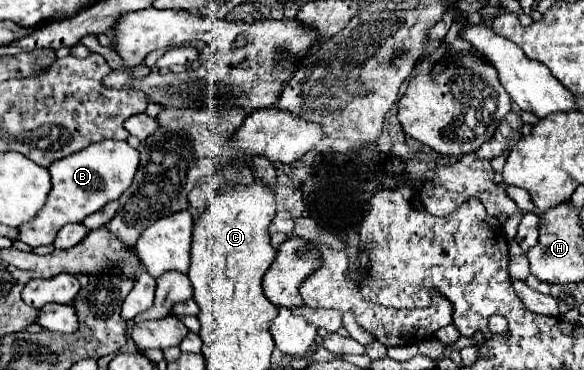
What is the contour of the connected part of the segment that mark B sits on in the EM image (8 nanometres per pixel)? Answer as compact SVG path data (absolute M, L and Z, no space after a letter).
M105 140L87 146L85 150L71 154L69 158L61 158L61 162L53 162L53 166L49 166L51 192L47 196L47 202L41 208L41 212L37 212L37 218L33 218L33 222L25 222L25 226L17 228L19 230L17 240L33 248L53 244L57 232L65 224L83 222L85 216L97 212L107 202L119 200L119 196L131 186L137 166L139 166L139 152L123 140Z

